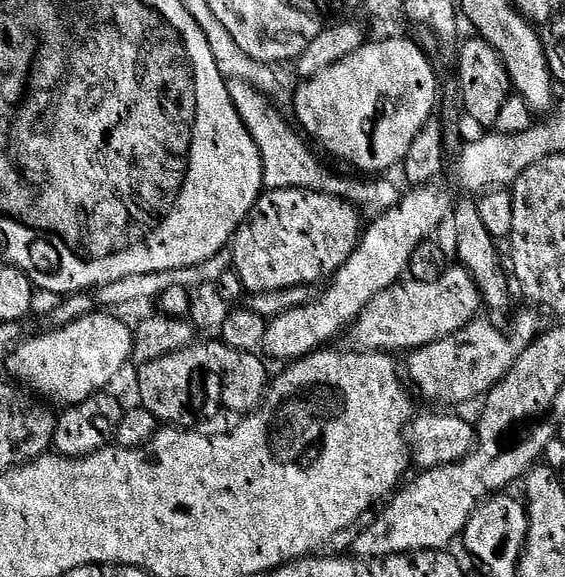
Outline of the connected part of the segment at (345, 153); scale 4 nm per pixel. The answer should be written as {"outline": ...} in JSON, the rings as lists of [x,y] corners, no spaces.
{"outline":[[[406,38],[395,41],[372,41],[367,42],[359,50],[355,50],[355,54],[351,54],[347,58],[343,58],[339,62],[335,62],[335,66],[327,66],[327,70],[323,70],[319,74],[308,77],[294,91],[291,96],[291,108],[297,111],[296,123],[303,129],[306,137],[318,140],[327,151],[333,156],[338,156],[341,160],[346,160],[349,164],[354,164],[358,168],[356,171],[361,174],[385,174],[388,168],[395,169],[405,159],[408,148],[411,146],[415,136],[419,130],[423,128],[430,116],[434,115],[435,109],[439,104],[439,96],[437,100],[437,76],[433,73],[433,68],[429,65],[429,60],[425,57],[425,52],[417,44],[412,44],[412,39]]]}

